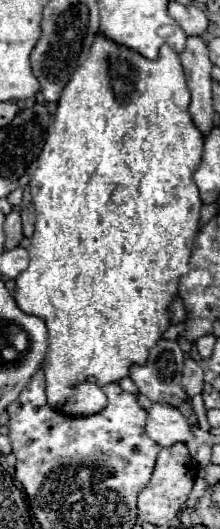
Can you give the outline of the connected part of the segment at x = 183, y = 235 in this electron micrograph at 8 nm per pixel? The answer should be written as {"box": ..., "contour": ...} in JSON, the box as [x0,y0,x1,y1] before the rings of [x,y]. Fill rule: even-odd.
{"box":[16,36,204,414],"contour":[[[96,36],[88,60],[76,68],[70,82],[64,86],[62,96],[58,100],[58,110],[54,114],[52,126],[48,128],[46,144],[42,148],[42,154],[36,160],[36,170],[32,172],[30,182],[30,194],[32,204],[36,212],[36,226],[30,246],[30,264],[26,272],[18,274],[16,278],[16,304],[22,312],[28,312],[30,316],[38,316],[44,320],[48,330],[48,350],[44,356],[44,372],[46,372],[46,396],[48,404],[62,410],[64,414],[96,414],[100,412],[108,400],[100,386],[118,382],[124,376],[128,376],[128,370],[132,364],[144,364],[148,350],[162,338],[164,330],[170,326],[170,312],[168,306],[174,300],[178,292],[180,278],[190,272],[190,254],[192,254],[192,240],[198,234],[200,228],[200,192],[198,186],[192,180],[192,174],[196,172],[200,158],[202,158],[202,146],[204,146],[204,134],[196,128],[188,114],[190,106],[190,92],[186,88],[184,70],[180,64],[178,52],[164,44],[160,48],[160,54],[156,60],[148,60],[142,54],[134,52],[128,46],[116,44],[114,40],[106,36]],[[88,378],[94,378],[98,384],[86,384]]]}

